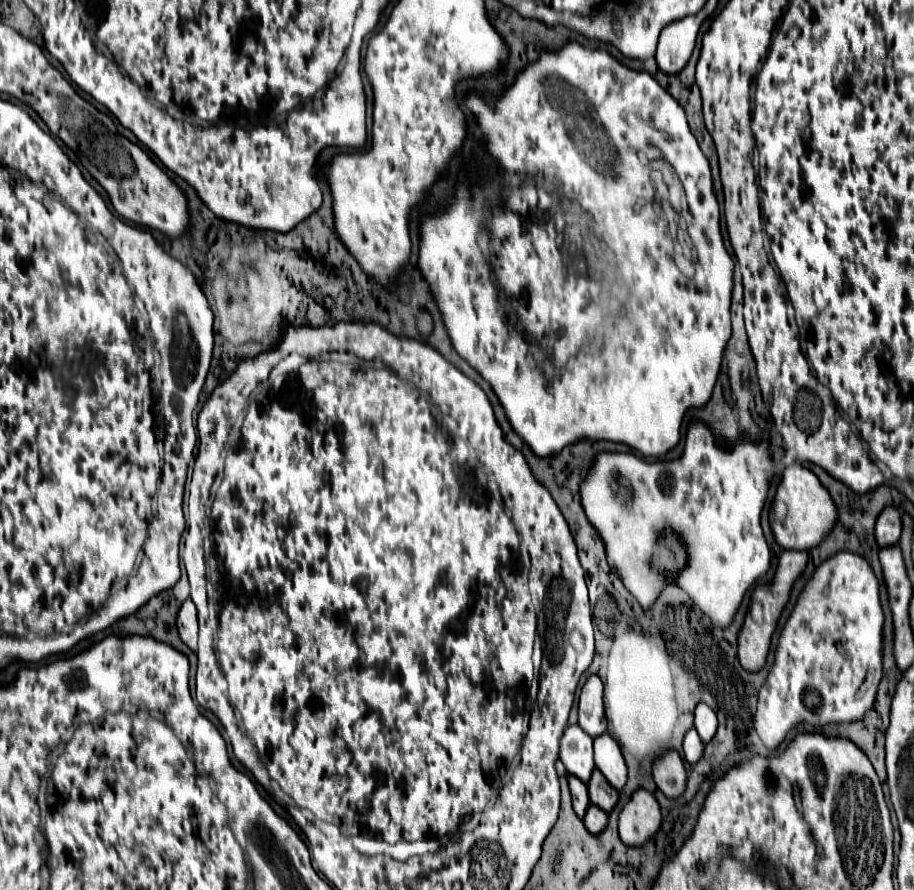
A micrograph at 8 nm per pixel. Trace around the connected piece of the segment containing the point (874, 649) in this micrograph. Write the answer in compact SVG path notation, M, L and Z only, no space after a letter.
M838 552L820 564L800 594L790 614L778 648L774 666L758 692L756 732L768 750L776 750L786 734L798 724L848 724L860 722L874 710L878 684L882 680L884 650L884 610L880 604L880 582L868 560L854 552Z

